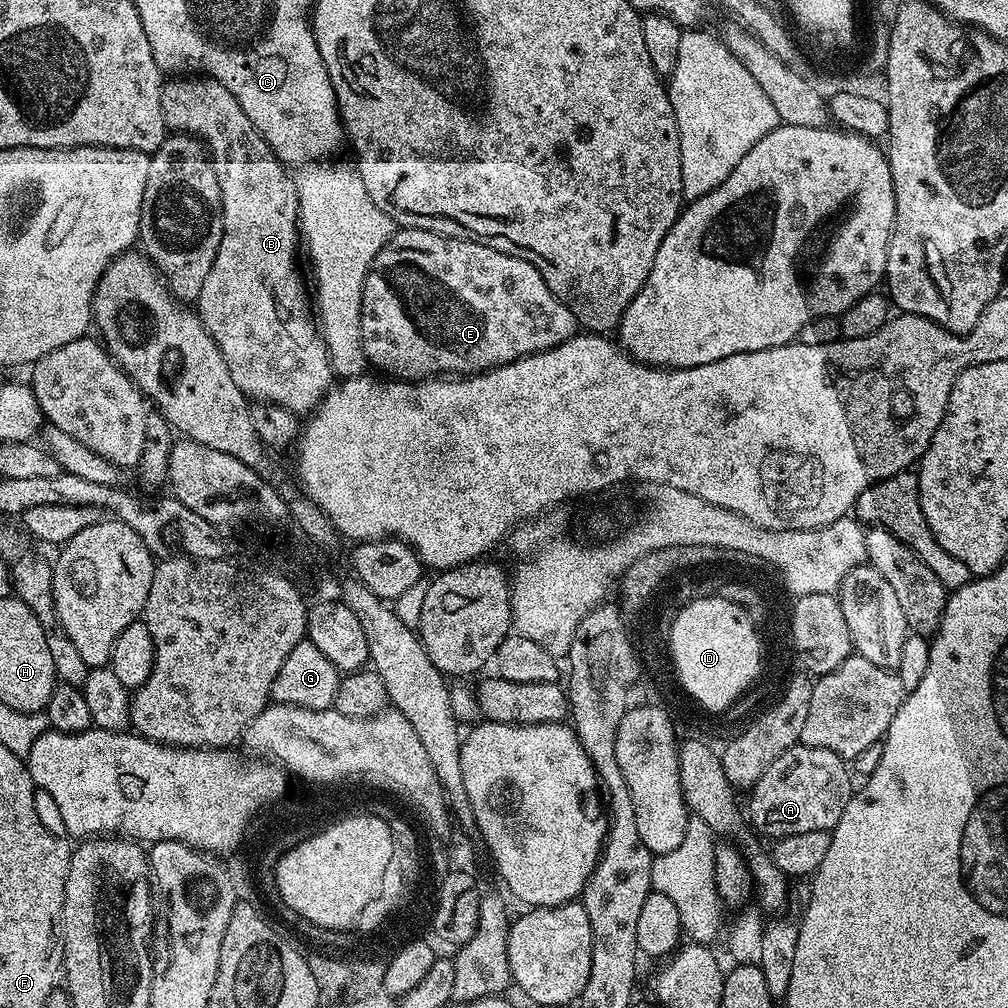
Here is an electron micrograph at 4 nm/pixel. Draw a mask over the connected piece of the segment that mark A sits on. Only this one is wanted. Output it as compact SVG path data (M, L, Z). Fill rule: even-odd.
M799 743L786 750L750 789L748 816L761 837L806 834L806 830L828 832L836 827L842 810L846 810L850 802L854 791L851 779L849 765L838 754Z

